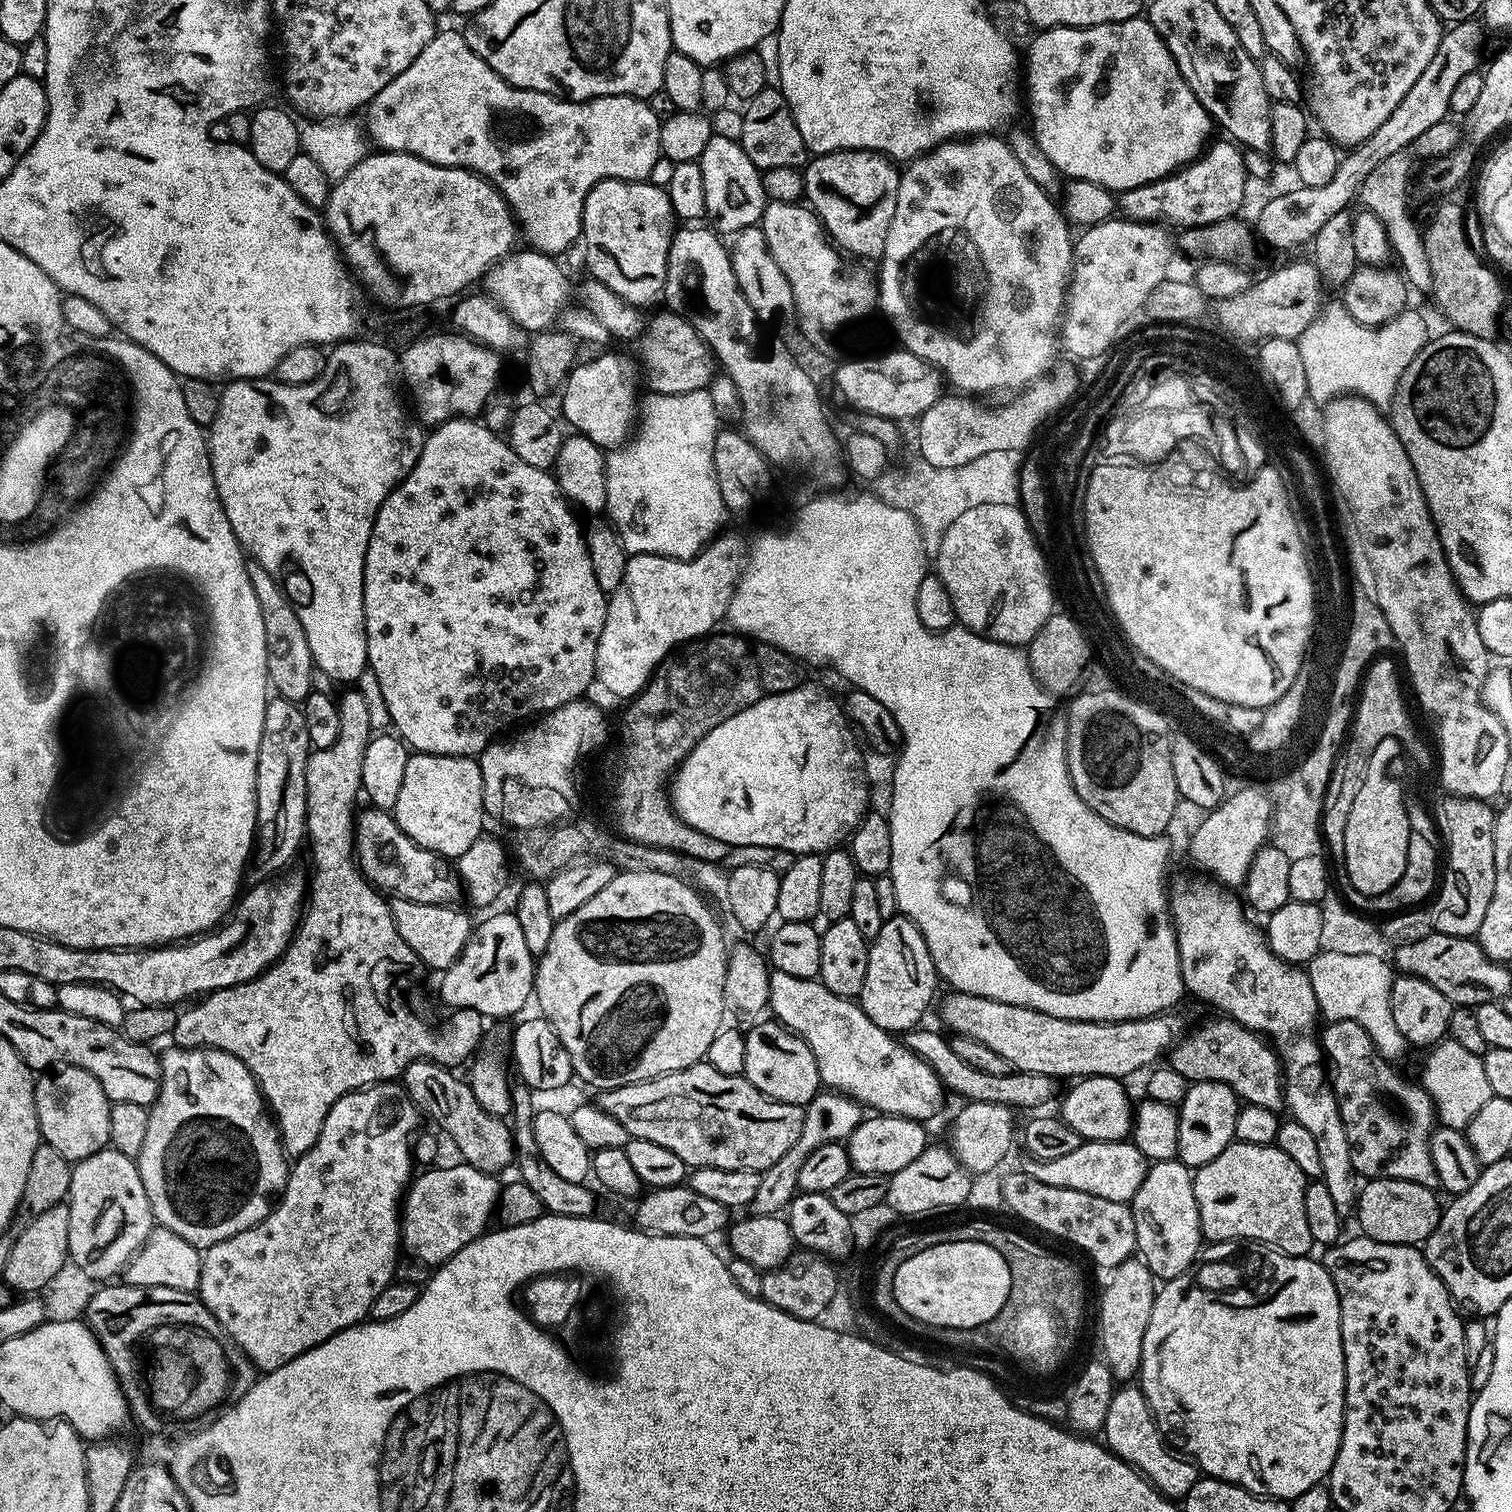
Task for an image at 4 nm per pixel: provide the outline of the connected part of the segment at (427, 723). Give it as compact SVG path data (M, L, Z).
M458 416L447 420L444 424L435 425L425 435L422 454L418 458L414 470L410 470L408 477L388 495L386 502L382 502L382 506L378 510L376 521L372 523L372 533L370 534L370 542L366 550L366 562L364 563L364 629L366 630L366 646L368 647L368 668L378 678L379 689L382 690L382 696L385 698L386 709L389 711L391 727L394 729L395 735L399 736L413 753L425 752L426 754L438 754L439 756L479 757L480 753L492 743L493 739L503 733L500 731L507 726L508 716L533 715L532 717L535 717L537 714L553 712L558 706L566 706L566 702L574 702L581 699L587 693L584 691L591 684L594 684L596 680L598 638L602 634L608 602L606 594L598 586L598 578L594 578L594 566L590 566L586 532L582 524L580 528L575 515L577 516L577 513L569 500L564 497L564 491L561 490L555 475L551 471L522 462L522 458L518 458L518 454L514 454L514 450L509 446L507 439L503 435L492 431L486 423L481 422L479 419Z

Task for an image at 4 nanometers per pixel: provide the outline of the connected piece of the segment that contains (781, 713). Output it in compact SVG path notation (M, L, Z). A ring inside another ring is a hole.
M808 682L801 683L799 688L794 688L789 692L774 693L774 694L764 694L761 695L760 699L755 700L748 708L743 708L738 714L734 714L730 718L726 718L722 721L720 725L714 726L714 730L710 730L710 734L706 734L698 741L697 744L689 750L687 756L680 761L678 767L676 768L674 775L670 780L670 803L672 805L672 811L679 816L682 822L689 824L694 830L698 830L702 834L710 834L710 838L718 838L718 842L726 842L732 848L781 848L786 850L789 854L823 854L829 850L835 849L837 846L849 839L851 833L855 832L857 825L860 824L861 820L864 819L866 813L870 808L870 792L869 789L864 789L866 787L866 780L862 775L862 752L856 749L856 740L852 735L854 735L853 729L850 727L850 722L846 717L844 710L841 708L839 703L836 704L831 700L833 698L827 691L819 686L813 686L811 688Z

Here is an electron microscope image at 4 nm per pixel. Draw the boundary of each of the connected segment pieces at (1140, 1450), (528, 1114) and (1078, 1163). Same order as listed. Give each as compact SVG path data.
M1120 1386L1113 1391L1110 1410L1106 1410L1106 1422L1102 1429L1103 1443L1119 1460L1125 1460L1137 1472L1151 1480L1153 1486L1165 1496L1183 1497L1190 1484L1187 1476L1189 1465L1168 1447L1160 1429L1156 1427L1156 1418L1144 1396L1143 1388L1128 1387L1132 1386Z
M520 1086L512 1093L512 1106L516 1124L512 1128L512 1139L514 1141L514 1168L517 1168L518 1179L530 1190L534 1190L534 1195L538 1197L538 1202L542 1202L545 1213L554 1216L565 1216L566 1218L586 1218L593 1215L597 1210L596 1196L588 1189L587 1183L566 1182L566 1178L561 1178L559 1174L554 1174L550 1166L542 1158L538 1150L538 1142L534 1142L534 1130L532 1129L532 1117L534 1108L531 1108L533 1097L529 1089Z
M1089 1140L1082 1142L1078 1150L1053 1160L1025 1159L1022 1170L1046 1186L1062 1186L1066 1190L1082 1190L1082 1194L1094 1194L1094 1198L1107 1198L1109 1202L1128 1204L1138 1194L1138 1186L1148 1173L1149 1161L1128 1140Z

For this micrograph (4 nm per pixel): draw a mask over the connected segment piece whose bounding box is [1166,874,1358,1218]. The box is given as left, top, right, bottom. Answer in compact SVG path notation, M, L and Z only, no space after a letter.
M1195 875L1180 876L1173 884L1171 881L1166 892L1168 915L1172 917L1172 928L1176 932L1184 987L1198 999L1221 1008L1225 1017L1237 1020L1251 1032L1259 1032L1270 1041L1282 1065L1287 1111L1292 1111L1289 1112L1291 1119L1310 1130L1314 1143L1318 1145L1318 1154L1322 1154L1322 1179L1326 1190L1330 1190L1330 1195L1334 1197L1338 1214L1342 1218L1351 1217L1358 1199L1358 1177L1352 1165L1352 1147L1346 1138L1346 1126L1340 1117L1336 1093L1332 1091L1330 1076L1326 1071L1326 1057L1318 1035L1318 1025L1322 1017L1318 998L1314 998L1314 986L1310 986L1310 978L1303 967L1287 964L1285 960L1275 956L1268 948L1265 933L1261 929L1259 932L1250 921L1244 920L1246 908L1235 891L1217 884L1211 878Z

